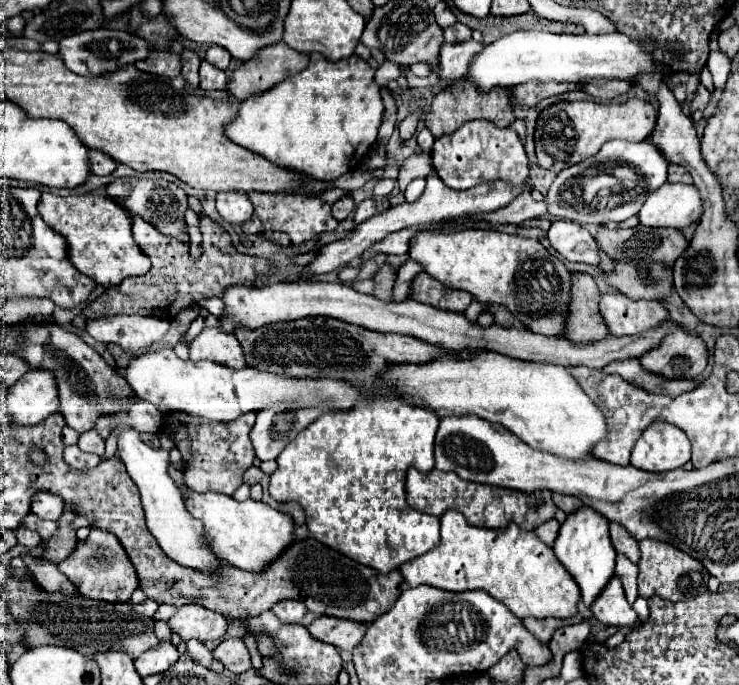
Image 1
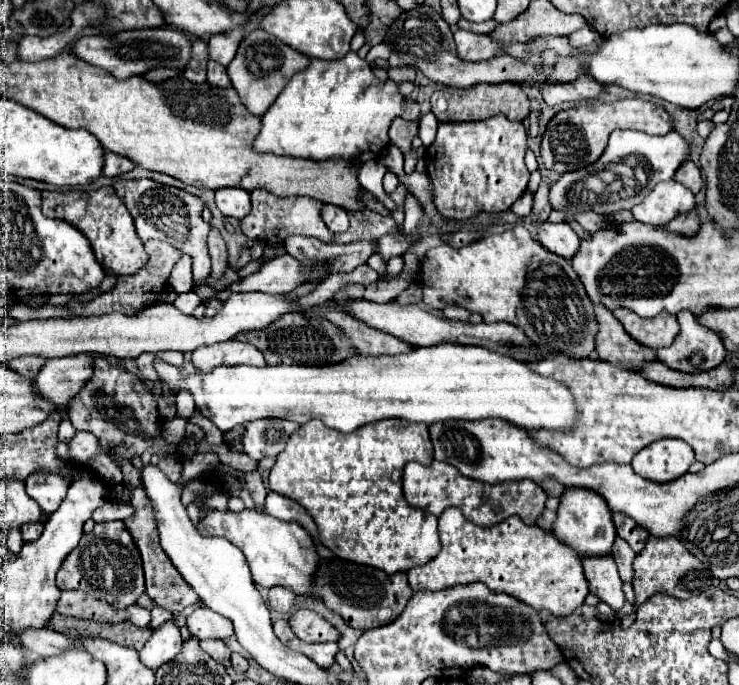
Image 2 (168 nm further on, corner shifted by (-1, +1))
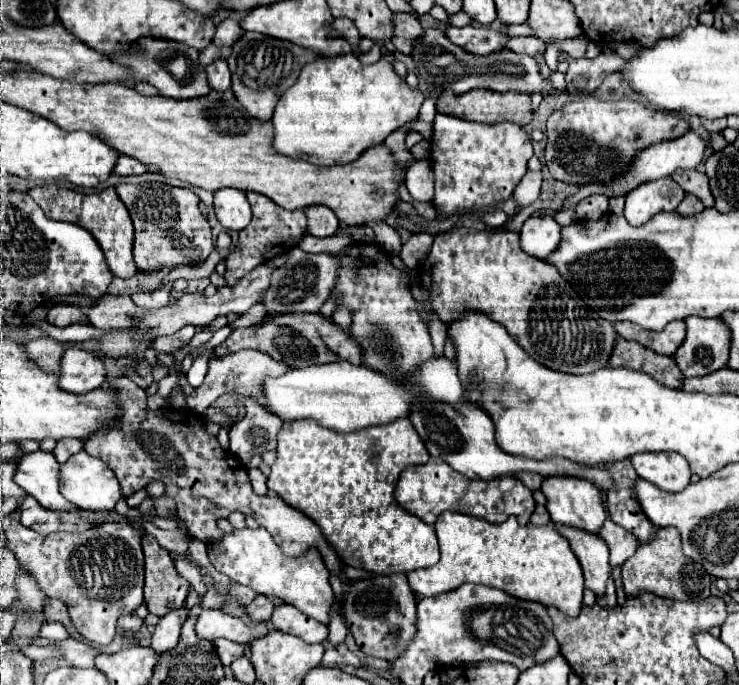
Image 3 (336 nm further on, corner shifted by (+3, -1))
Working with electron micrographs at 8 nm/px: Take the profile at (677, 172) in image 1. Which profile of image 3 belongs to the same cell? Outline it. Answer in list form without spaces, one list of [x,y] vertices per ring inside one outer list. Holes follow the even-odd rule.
[[[690,170],[690,172],[676,172],[672,176],[674,182],[678,182],[686,194],[694,194],[702,200],[702,204],[706,208],[712,208],[714,206],[714,198],[710,194],[710,188],[708,188],[708,178],[706,174],[698,172],[698,170]]]

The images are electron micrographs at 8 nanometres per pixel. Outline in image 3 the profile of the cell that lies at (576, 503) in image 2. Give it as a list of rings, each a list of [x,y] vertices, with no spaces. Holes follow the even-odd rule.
[[[546,478],[542,492],[546,496],[546,508],[550,512],[550,518],[554,524],[560,526],[574,526],[580,530],[586,530],[590,534],[600,534],[602,524],[606,520],[606,512],[602,506],[602,496],[592,482],[580,482],[580,478]]]

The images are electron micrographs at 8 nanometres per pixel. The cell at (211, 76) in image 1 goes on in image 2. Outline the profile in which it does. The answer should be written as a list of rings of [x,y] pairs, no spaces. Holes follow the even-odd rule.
[[[210,60],[208,62],[208,82],[212,86],[218,86],[218,88],[228,88],[230,86],[230,78],[226,74],[226,66],[216,64],[214,60]]]

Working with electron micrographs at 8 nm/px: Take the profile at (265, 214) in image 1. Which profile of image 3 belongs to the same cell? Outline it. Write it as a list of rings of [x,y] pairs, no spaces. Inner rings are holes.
[[[246,192],[246,198],[252,206],[252,220],[246,228],[242,228],[238,234],[238,248],[234,252],[228,254],[226,258],[226,284],[232,284],[236,280],[240,280],[244,274],[248,274],[248,270],[276,258],[282,254],[288,254],[298,242],[300,238],[306,234],[308,228],[308,218],[304,210],[284,210],[278,204],[274,204],[270,198],[266,198],[264,194],[258,192]]]

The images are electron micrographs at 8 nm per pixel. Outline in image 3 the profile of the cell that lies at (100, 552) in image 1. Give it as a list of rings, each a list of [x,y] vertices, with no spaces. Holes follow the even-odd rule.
[[[6,516],[2,520],[6,536],[10,536],[8,548],[16,554],[22,566],[28,566],[36,574],[40,588],[62,600],[68,606],[70,618],[76,630],[90,642],[108,644],[114,638],[116,620],[122,614],[134,612],[142,602],[144,586],[144,560],[140,538],[142,532],[126,522],[98,524],[82,534],[58,532],[40,536],[20,524],[18,518]]]

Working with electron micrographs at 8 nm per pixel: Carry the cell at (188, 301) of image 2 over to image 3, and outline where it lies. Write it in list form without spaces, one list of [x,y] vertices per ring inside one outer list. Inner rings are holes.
[[[168,282],[167,288],[160,288],[156,292],[140,292],[140,294],[134,294],[132,300],[134,304],[138,306],[144,306],[144,308],[162,308],[162,306],[168,306],[170,302],[174,302],[174,298],[170,296],[170,292],[173,286],[173,282]]]

